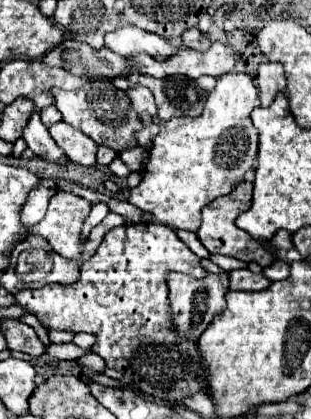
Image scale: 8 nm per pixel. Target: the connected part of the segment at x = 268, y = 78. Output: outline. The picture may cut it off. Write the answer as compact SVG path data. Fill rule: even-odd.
M265 61L259 65L257 73L257 83L259 83L259 101L263 107L271 105L275 99L277 91L285 89L285 71L281 63L271 63Z

